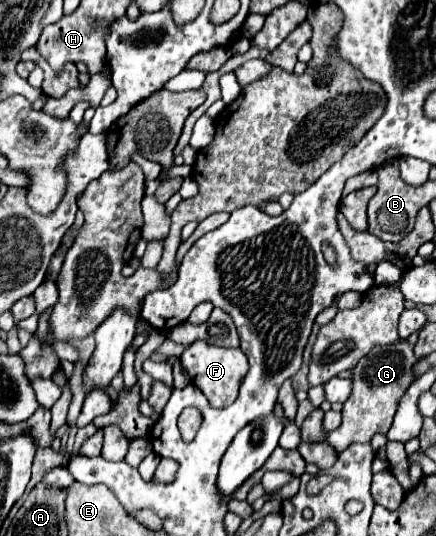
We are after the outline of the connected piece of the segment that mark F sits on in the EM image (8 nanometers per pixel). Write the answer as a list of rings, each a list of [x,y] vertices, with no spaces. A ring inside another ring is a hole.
[[[196,340],[194,344],[190,344],[182,352],[180,362],[182,362],[184,370],[190,376],[190,382],[196,384],[204,392],[204,396],[210,402],[210,406],[214,406],[214,408],[230,406],[236,400],[238,388],[240,388],[240,380],[248,372],[246,354],[240,348],[236,348],[236,350],[234,348],[220,348],[220,346],[208,344],[206,340]]]

